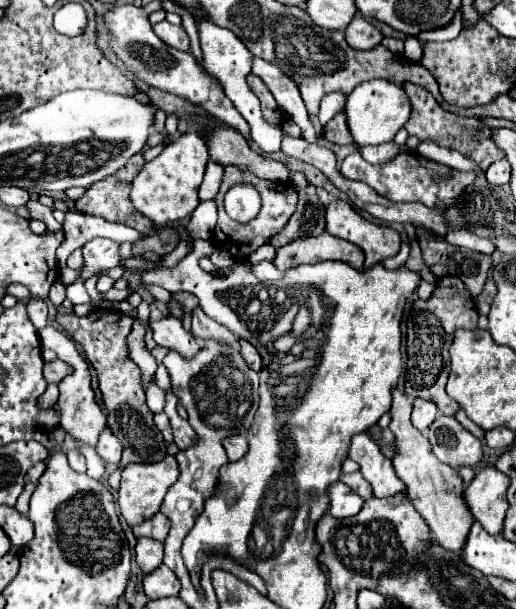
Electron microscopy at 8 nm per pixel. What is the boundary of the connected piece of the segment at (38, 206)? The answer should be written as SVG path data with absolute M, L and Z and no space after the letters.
M29 200L27 204L25 204L25 208L29 210L29 214L31 214L31 218L33 220L43 220L45 224L47 224L47 228L49 230L59 230L59 222L53 218L53 214L51 214L51 208L49 206L43 206L41 202L37 202L37 200Z

